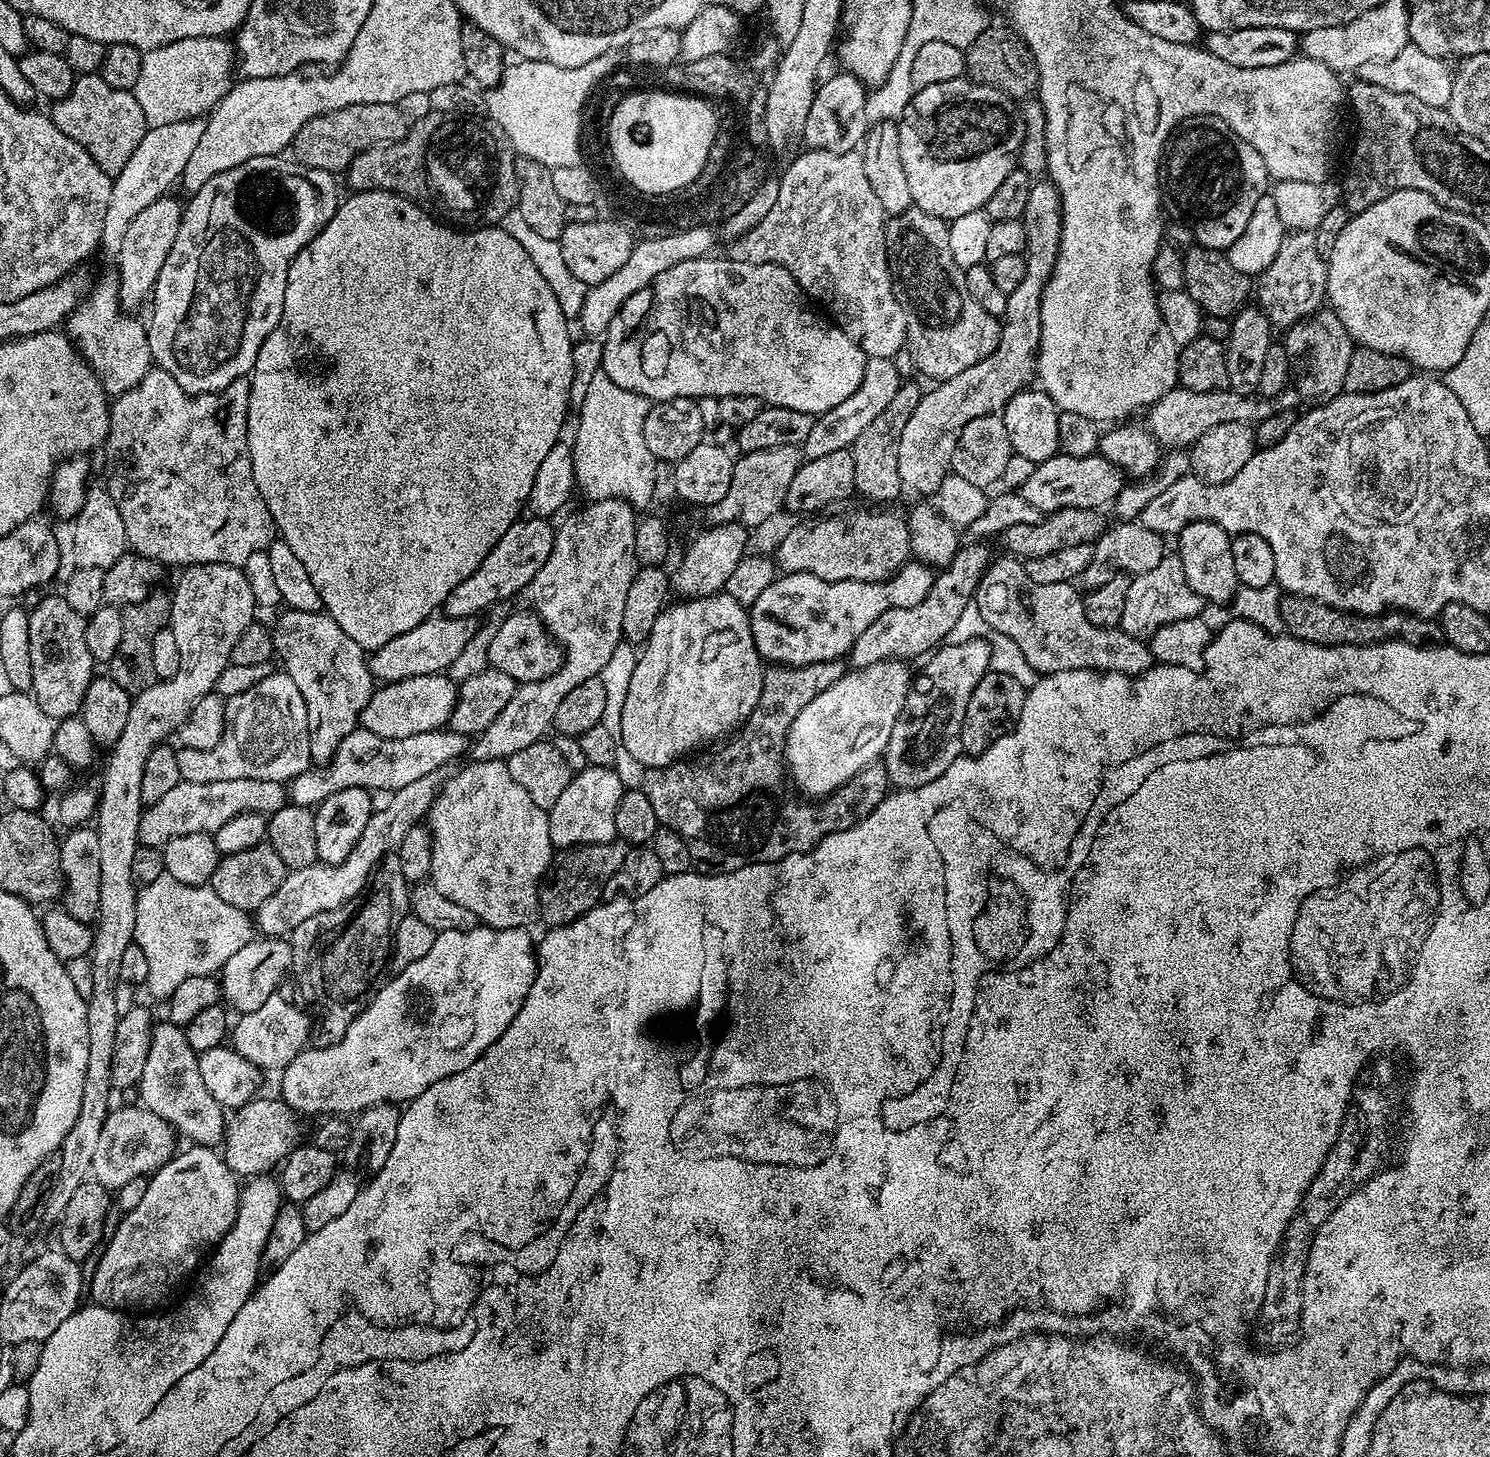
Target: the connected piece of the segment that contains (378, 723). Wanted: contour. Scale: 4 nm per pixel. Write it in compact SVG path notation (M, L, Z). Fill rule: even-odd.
M444 674L393 680L373 691L370 702L366 704L360 715L360 724L363 731L373 732L382 738L410 738L410 734L435 732L443 729L449 723L456 706L457 689L457 685Z

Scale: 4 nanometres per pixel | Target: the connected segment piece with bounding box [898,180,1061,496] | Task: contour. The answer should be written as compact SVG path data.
M1040 180L1033 183L1022 218L1027 230L1027 246L1024 251L1027 262L1026 276L1022 278L1022 283L1017 289L1008 293L998 346L981 362L968 366L953 378L939 381L932 386L930 392L925 391L902 430L898 444L898 472L908 490L910 488L929 496L939 492L942 482L951 473L954 450L957 449L957 440L963 427L974 418L1001 411L1009 399L1025 389L1031 383L1029 382L1031 379L1032 381L1035 379L1036 353L1039 352L1041 340L1041 296L1056 264L1061 236L1060 193L1049 181Z

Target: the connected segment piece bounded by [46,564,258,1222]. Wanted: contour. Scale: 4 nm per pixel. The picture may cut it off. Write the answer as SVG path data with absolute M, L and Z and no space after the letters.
M189 564L183 569L180 581L176 584L176 593L171 593L172 619L170 627L174 639L178 641L180 651L180 669L174 678L162 680L150 690L141 692L135 697L130 710L130 718L126 718L126 730L118 738L118 742L111 747L112 758L108 762L108 769L104 772L104 785L99 785L99 807L94 817L94 827L98 834L98 854L102 862L102 894L100 895L100 914L94 924L92 936L92 959L91 975L94 988L91 995L86 999L88 1009L86 1010L86 1022L88 1023L88 1037L90 1038L90 1058L86 1058L86 1078L82 1086L82 1110L78 1110L78 1119L70 1134L64 1139L58 1153L58 1167L56 1168L56 1181L52 1183L50 1202L46 1204L48 1220L59 1221L66 1210L66 1202L89 1179L92 1171L92 1159L94 1150L98 1147L98 1134L106 1122L110 1111L108 1095L114 1092L112 1086L112 1059L114 1058L114 1034L118 1034L118 1022L120 1015L114 998L115 988L120 984L121 965L123 955L133 947L136 935L134 934L134 922L136 921L136 897L138 887L131 874L131 867L138 851L139 822L142 813L142 774L146 766L146 758L160 744L169 739L168 735L175 733L188 716L192 705L199 702L206 693L215 689L222 670L227 668L234 650L234 642L246 630L246 626L254 623L255 612L258 605L254 594L250 590L248 579L244 577L243 571L234 564Z

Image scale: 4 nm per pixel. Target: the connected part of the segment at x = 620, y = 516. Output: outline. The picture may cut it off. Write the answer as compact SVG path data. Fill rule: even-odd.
M594 500L585 505L581 512L566 517L564 525L556 528L550 556L546 558L542 570L534 574L531 584L526 589L527 595L532 595L531 607L548 629L549 637L562 649L562 663L546 678L517 687L515 696L506 704L506 708L494 718L492 724L475 737L470 748L473 761L507 761L508 757L518 754L518 750L526 750L526 746L541 743L547 737L544 735L552 728L554 713L558 711L562 698L566 698L566 694L570 694L574 686L582 686L582 682L599 676L602 666L610 662L614 650L622 643L626 592L630 589L632 577L638 571L635 555L638 516L632 505L624 500Z

